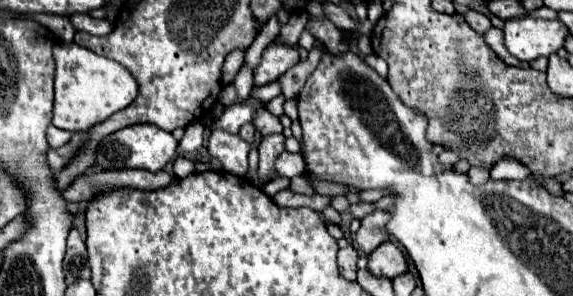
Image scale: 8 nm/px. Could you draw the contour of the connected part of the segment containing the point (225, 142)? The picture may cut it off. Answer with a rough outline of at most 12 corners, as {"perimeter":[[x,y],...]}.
{"perimeter":[[214,130],[210,156],[224,170],[246,176],[250,144],[238,134]]}

